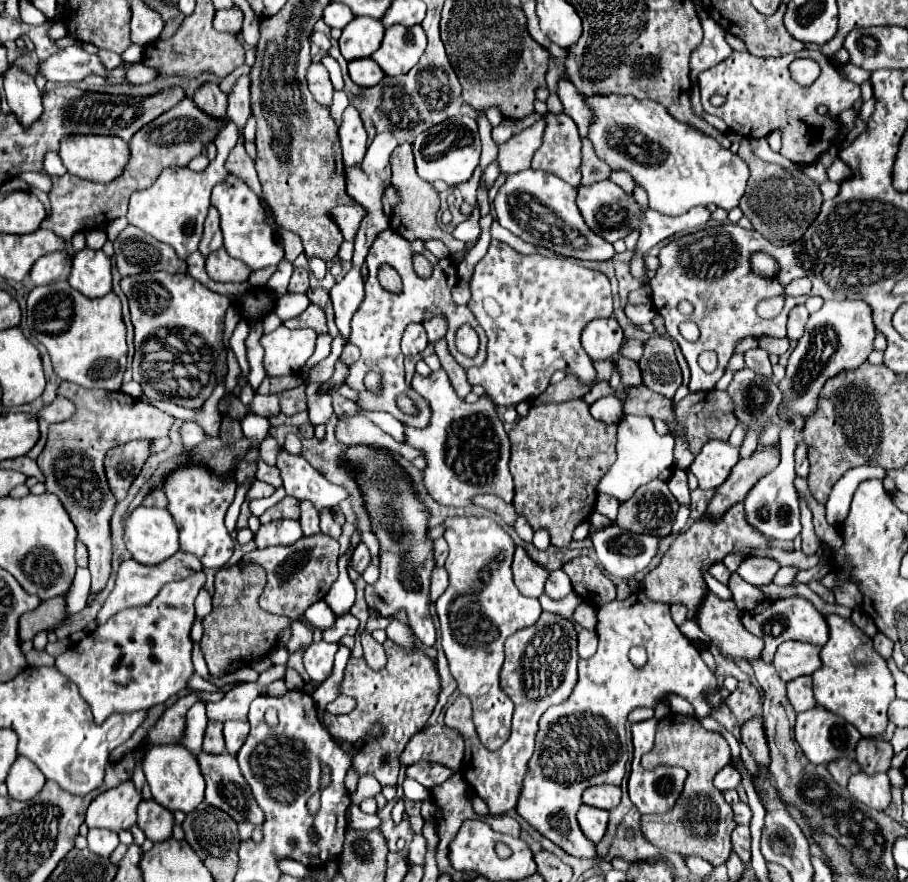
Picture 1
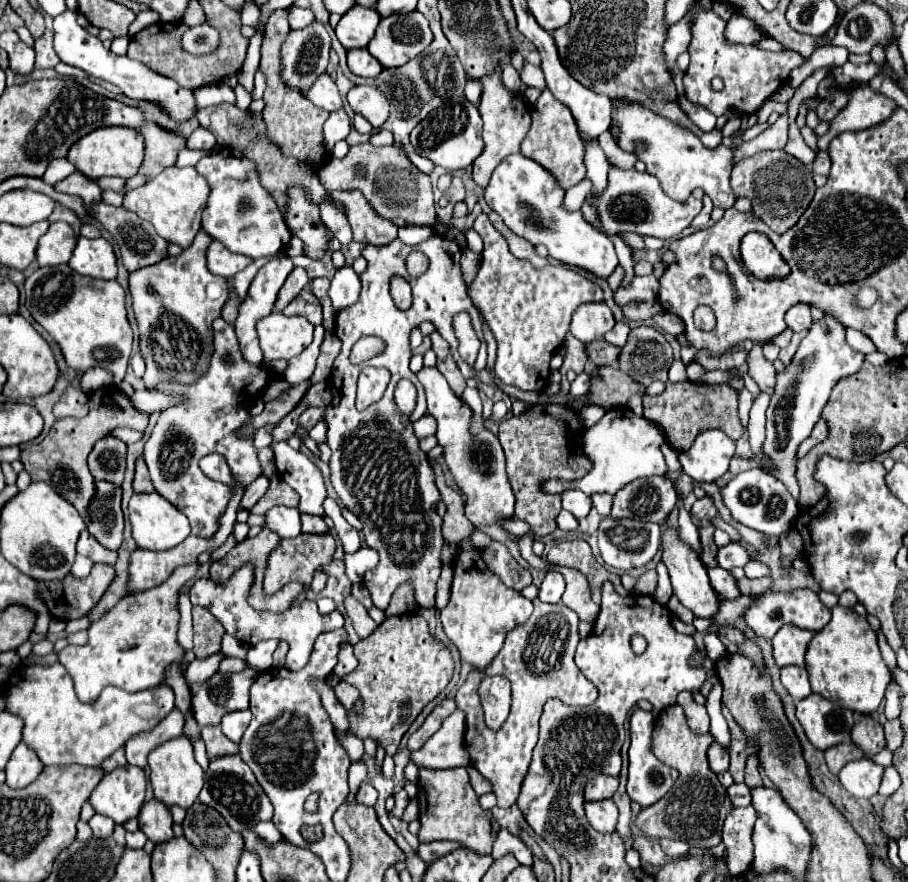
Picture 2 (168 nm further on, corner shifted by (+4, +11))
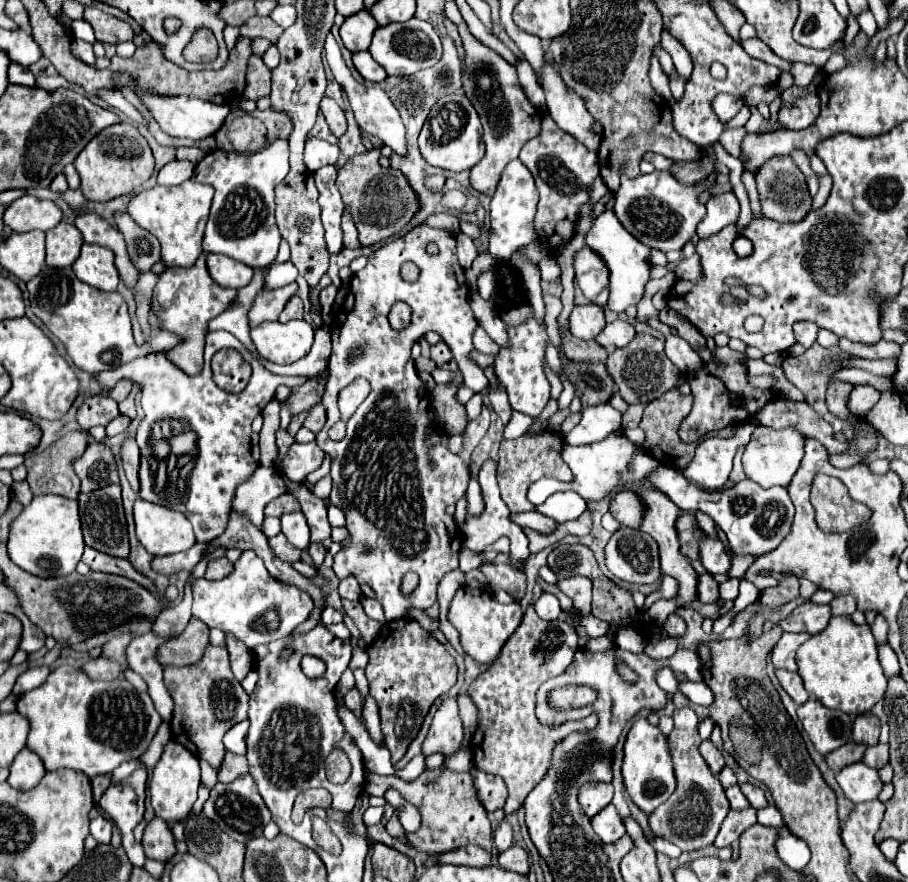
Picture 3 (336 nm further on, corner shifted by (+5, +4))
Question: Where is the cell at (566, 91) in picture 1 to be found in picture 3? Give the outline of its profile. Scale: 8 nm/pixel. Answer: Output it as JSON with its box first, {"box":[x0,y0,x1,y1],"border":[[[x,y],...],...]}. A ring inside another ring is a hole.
{"box":[587,209,651,313],"border":[[[605,209],[603,213],[599,213],[593,229],[587,233],[587,245],[593,251],[597,251],[609,267],[611,293],[609,293],[607,307],[615,313],[623,313],[625,309],[635,307],[643,299],[645,285],[649,281],[649,251],[651,249],[643,245],[641,241],[637,241],[631,233],[627,233],[611,209]]]}

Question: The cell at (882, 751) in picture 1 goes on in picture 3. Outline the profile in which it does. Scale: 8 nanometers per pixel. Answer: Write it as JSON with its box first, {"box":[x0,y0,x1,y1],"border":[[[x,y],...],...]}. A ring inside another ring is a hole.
{"box":[853,713,881,745],"border":[[[865,713],[865,715],[859,715],[855,721],[853,721],[853,741],[855,743],[861,743],[861,745],[877,745],[879,743],[879,731],[881,731],[881,723],[875,715],[871,713]]]}

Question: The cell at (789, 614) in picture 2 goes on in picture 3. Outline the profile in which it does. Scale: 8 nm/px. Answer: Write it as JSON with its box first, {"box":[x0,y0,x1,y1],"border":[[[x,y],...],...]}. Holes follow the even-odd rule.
{"box":[787,601,831,633],"border":[[[811,601],[801,603],[793,613],[787,617],[787,631],[795,633],[821,633],[825,625],[831,619],[831,609],[829,605],[815,605]]]}

